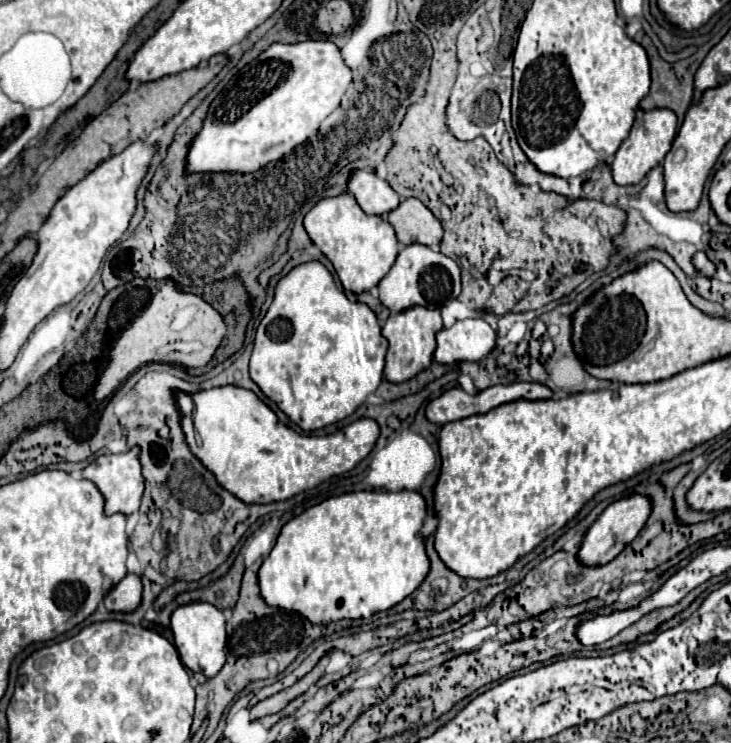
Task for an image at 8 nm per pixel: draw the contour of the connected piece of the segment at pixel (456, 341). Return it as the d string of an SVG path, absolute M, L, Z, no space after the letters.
M483 316L459 320L451 328L437 332L435 360L439 364L455 364L463 360L479 362L497 346L495 340L497 332Z

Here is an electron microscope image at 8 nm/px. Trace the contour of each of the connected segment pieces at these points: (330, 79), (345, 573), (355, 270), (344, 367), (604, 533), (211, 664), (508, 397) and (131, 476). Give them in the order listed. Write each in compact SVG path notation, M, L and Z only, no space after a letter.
M309 40L299 44L271 44L263 54L239 70L227 88L213 100L207 120L193 138L187 170L189 172L255 172L263 164L277 162L295 146L303 144L319 130L319 124L341 104L351 84L351 68L343 62L339 48L329 40Z
M385 490L351 492L351 494L329 498L329 500L321 502L321 504L305 510L303 514L299 514L297 518L293 518L291 522L287 522L283 526L271 554L267 556L267 560L263 562L263 566L259 570L259 586L261 586L261 592L263 592L263 600L267 600L267 604L271 604L271 606L299 612L299 614L307 616L313 624L329 624L329 622L337 622L337 620L343 620L343 618L347 618L347 620L369 618L369 616L373 616L377 612L385 612L385 610L393 608L403 598L413 594L429 574L431 562L429 562L429 556L425 552L425 540L421 536L417 536L421 532L421 528L423 528L425 516L427 516L427 502L419 492L385 492Z
M351 194L323 198L305 216L305 230L313 244L331 260L341 284L353 294L363 294L375 288L395 264L399 254L395 230L381 216L367 216Z
M307 262L279 282L275 300L255 334L249 374L291 422L311 432L335 424L321 422L321 400L327 404L327 412L331 406L357 410L377 390L387 346L371 308L347 300L321 262Z
M633 494L631 498L613 502L595 520L595 524L585 532L585 538L583 538L583 542L579 546L579 552L577 552L577 562L583 564L583 566L603 566L603 564L611 562L615 556L619 556L623 552L623 548L629 542L633 542L633 538L645 526L647 518L649 518L649 512L651 512L651 502L641 494Z
M195 602L181 606L171 616L171 630L173 630L173 644L179 652L181 662L191 672L203 672L207 678L213 678L223 664L227 662L227 632L225 632L225 614L207 602Z
M511 382L511 384L499 384L499 386L493 386L493 388L487 388L483 392L479 392L477 396L469 396L467 392L463 392L461 388L453 388L453 390L447 390L441 398L429 402L427 406L427 418L439 426L447 424L447 422L453 422L453 420L463 420L467 416L473 416L473 414L485 414L501 404L509 404L509 402L515 402L515 400L551 400L553 398L553 390L549 386L543 386L543 384L537 384L537 382Z
M133 446L131 450L123 452L123 454L103 454L97 460L93 460L85 470L83 470L83 478L91 480L105 496L105 512L107 514L115 514L115 512L123 512L123 514L133 514L139 510L141 504L141 496L145 490L145 478L141 474L141 462L139 462L139 446Z

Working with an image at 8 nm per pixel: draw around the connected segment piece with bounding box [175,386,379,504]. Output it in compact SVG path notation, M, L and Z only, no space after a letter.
M237 386L211 388L199 394L175 392L175 398L191 452L199 456L223 488L245 504L287 500L319 486L331 476L345 474L369 456L379 438L379 424L371 418L359 418L329 436L301 436L281 424L275 412L251 390Z

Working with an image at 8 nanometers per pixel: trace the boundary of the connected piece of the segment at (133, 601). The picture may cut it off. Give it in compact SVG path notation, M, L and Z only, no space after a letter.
M127 574L103 600L105 608L109 612L133 612L139 604L141 604L141 594L143 594L143 586L141 586L141 578L135 574Z

